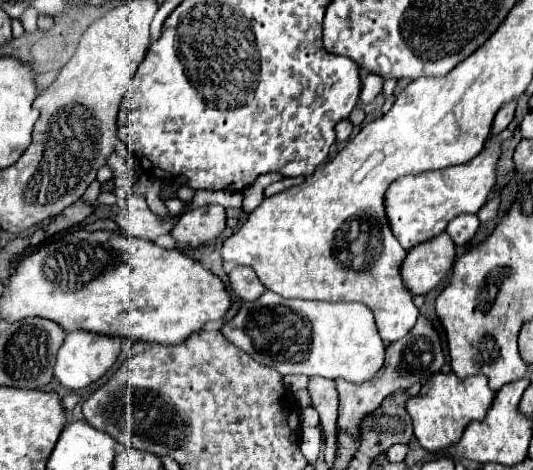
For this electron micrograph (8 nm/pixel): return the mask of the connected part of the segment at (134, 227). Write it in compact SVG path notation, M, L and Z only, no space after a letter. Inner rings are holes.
M134 194L128 200L128 208L118 214L116 222L120 228L136 238L146 238L146 240L156 240L160 234L170 232L170 228L176 224L174 220L162 220L152 210L146 206L146 200L142 194Z

